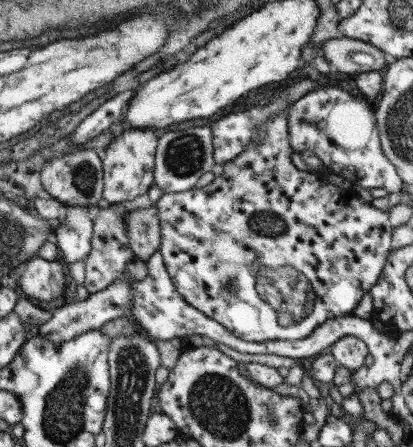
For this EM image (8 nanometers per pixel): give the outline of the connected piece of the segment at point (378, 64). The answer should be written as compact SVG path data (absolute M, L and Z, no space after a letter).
M343 36L324 41L319 55L325 58L338 73L363 73L380 71L386 67L385 57L378 47L361 40L352 40Z

